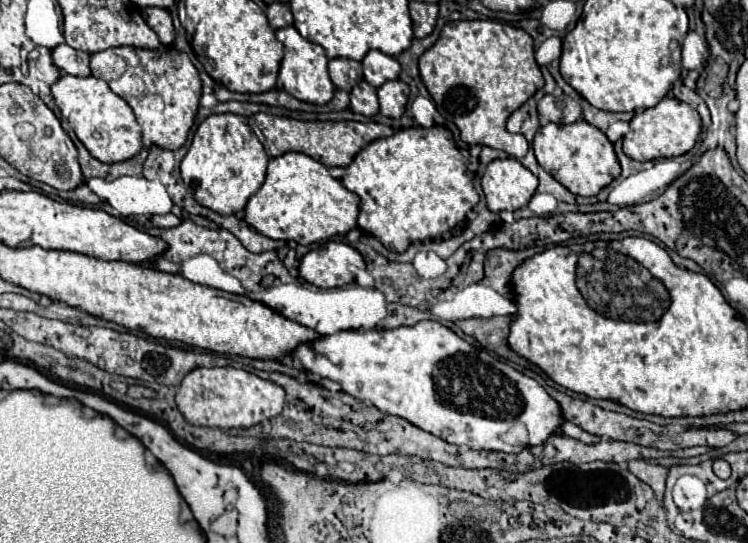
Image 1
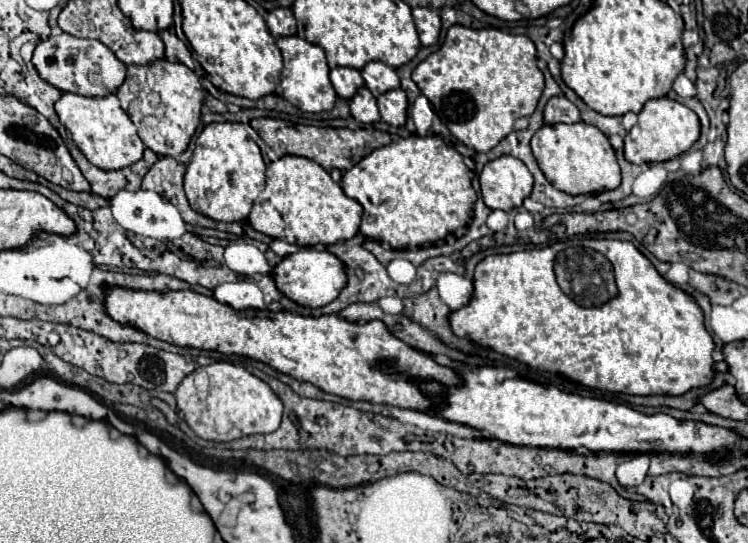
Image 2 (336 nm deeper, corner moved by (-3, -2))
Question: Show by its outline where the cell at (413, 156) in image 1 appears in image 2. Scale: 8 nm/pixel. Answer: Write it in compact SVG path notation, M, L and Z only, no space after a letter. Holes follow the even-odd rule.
M407 136L393 140L385 148L373 150L359 164L345 172L341 180L343 192L363 206L361 234L377 242L385 242L395 250L421 246L425 242L437 242L453 230L465 226L471 218L477 194L471 186L471 176L463 164L463 156L439 136Z

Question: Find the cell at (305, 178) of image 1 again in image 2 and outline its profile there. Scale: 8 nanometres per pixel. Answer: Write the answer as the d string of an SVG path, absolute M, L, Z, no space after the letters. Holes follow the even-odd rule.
M283 156L267 166L267 186L253 204L249 224L271 238L309 248L353 238L359 232L361 214L361 204L345 196L341 186L317 162L303 156Z

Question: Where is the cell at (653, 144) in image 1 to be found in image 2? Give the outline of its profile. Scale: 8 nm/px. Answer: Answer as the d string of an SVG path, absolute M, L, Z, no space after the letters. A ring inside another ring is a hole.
M665 98L649 100L645 108L639 112L637 124L627 132L625 136L625 158L631 164L645 164L645 162L665 162L671 160L683 152L687 152L699 138L699 118L697 114L675 102Z

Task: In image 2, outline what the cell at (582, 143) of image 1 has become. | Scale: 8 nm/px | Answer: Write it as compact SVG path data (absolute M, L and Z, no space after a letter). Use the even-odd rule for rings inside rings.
M585 122L575 124L545 124L531 138L531 150L545 178L561 192L567 194L601 194L621 184L621 172L607 136Z

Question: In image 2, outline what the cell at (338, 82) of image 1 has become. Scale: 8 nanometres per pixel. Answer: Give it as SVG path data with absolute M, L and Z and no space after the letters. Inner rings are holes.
M337 66L337 68L331 70L331 84L341 98L349 100L363 86L363 76L355 68Z

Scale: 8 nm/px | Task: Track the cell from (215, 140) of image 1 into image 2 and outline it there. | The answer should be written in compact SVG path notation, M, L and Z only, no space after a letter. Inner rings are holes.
M213 122L197 136L191 162L185 172L185 194L191 208L221 222L245 220L253 202L265 188L265 162L249 124Z

